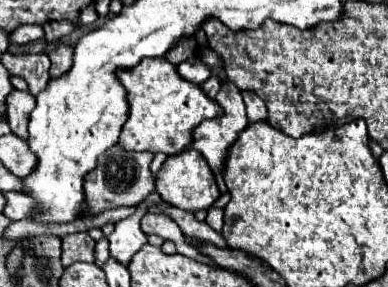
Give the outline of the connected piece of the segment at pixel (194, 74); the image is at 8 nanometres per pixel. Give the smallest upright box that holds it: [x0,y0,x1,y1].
[177,59,211,85]

